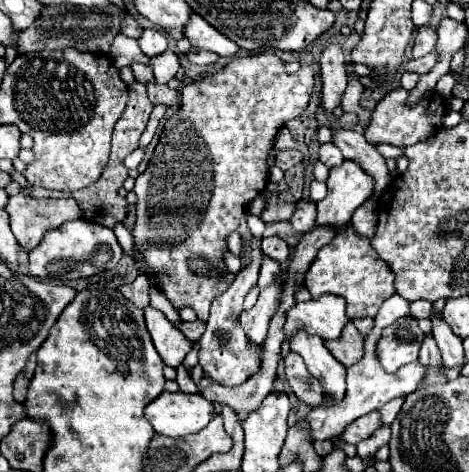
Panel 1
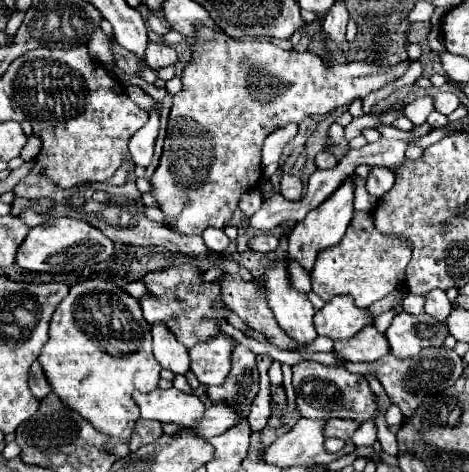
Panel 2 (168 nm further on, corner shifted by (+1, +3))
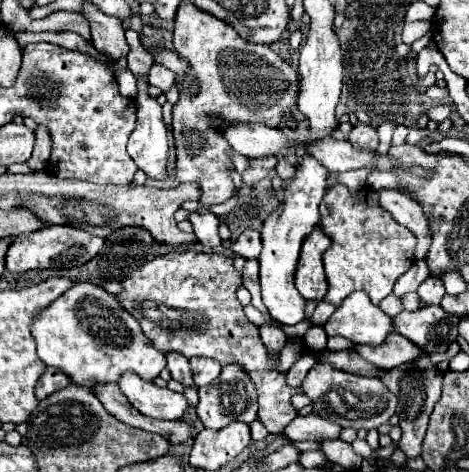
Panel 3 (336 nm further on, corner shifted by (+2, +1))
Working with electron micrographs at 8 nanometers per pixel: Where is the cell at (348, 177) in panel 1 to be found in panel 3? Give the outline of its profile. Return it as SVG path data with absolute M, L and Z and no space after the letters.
M320 226L304 240L298 270L296 270L296 288L304 300L322 302L328 290L328 282L322 268L322 254L330 246L330 238L326 238Z

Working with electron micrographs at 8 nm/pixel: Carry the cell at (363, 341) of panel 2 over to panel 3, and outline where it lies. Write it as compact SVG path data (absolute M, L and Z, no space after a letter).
M390 334L382 346L356 346L356 352L362 354L368 362L374 362L376 366L382 366L386 370L414 362L424 354L420 346L404 338L402 334Z

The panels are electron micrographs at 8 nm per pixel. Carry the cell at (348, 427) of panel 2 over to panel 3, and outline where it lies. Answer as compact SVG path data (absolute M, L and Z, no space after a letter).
M308 414L308 416L298 416L294 418L286 428L284 434L292 440L332 440L338 438L340 426L336 422L330 422L326 418L318 418L318 414Z

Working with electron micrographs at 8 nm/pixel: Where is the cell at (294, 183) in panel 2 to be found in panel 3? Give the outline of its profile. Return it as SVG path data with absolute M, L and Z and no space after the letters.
M284 158L282 160L278 160L278 164L276 164L276 172L278 172L278 176L284 180L284 182L288 182L290 178L294 178L294 166L290 164L290 162L286 162Z

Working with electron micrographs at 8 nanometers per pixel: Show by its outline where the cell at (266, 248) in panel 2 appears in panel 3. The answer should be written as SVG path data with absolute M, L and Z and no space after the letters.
M244 230L238 236L238 240L232 244L232 252L242 258L258 258L260 248L262 248L260 232L256 232L256 230Z

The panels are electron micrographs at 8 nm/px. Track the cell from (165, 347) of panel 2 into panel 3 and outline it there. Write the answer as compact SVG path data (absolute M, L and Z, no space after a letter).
M166 354L166 360L168 360L168 370L174 380L178 380L184 386L194 386L190 364L186 358L182 358L182 354Z

